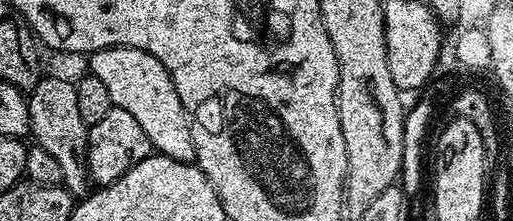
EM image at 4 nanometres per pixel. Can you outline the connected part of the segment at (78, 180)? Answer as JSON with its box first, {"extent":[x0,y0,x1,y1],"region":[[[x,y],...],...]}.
{"extent":[27,75,89,198],"region":[[[44,75],[34,92],[27,96],[27,109],[31,123],[30,135],[35,136],[34,143],[49,150],[49,154],[53,154],[53,158],[57,158],[57,163],[61,165],[62,187],[75,198],[88,195],[89,177],[86,162],[89,125],[81,122],[75,84],[72,81],[62,80],[59,76]]]}

